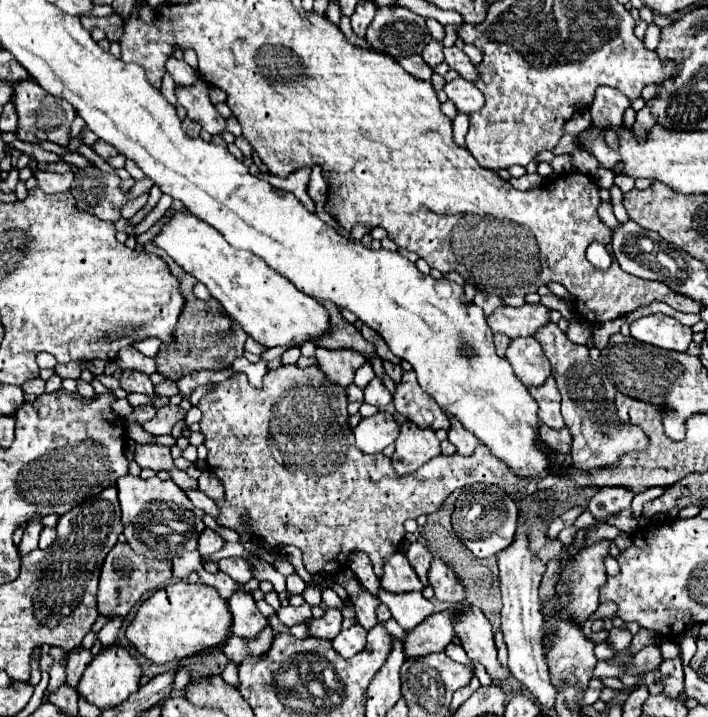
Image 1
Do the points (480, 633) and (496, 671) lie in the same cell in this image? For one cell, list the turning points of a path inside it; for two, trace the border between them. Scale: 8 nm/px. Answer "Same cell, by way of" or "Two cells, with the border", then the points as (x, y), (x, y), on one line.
Same cell, by way of (488, 652)

